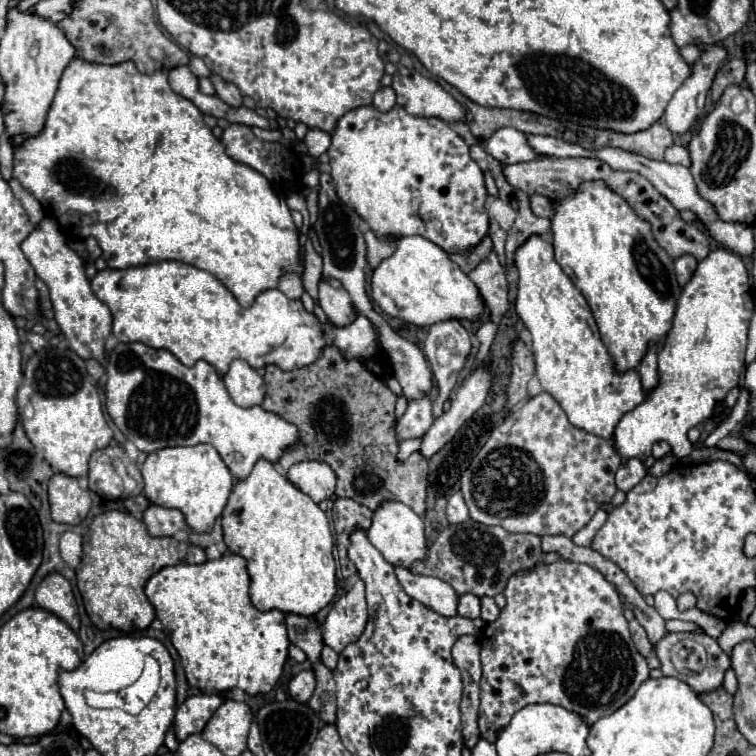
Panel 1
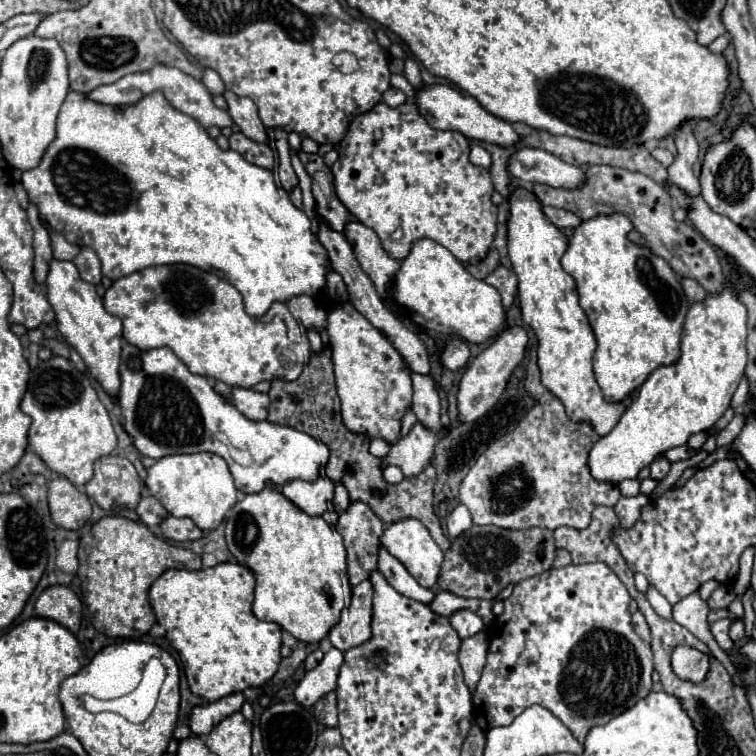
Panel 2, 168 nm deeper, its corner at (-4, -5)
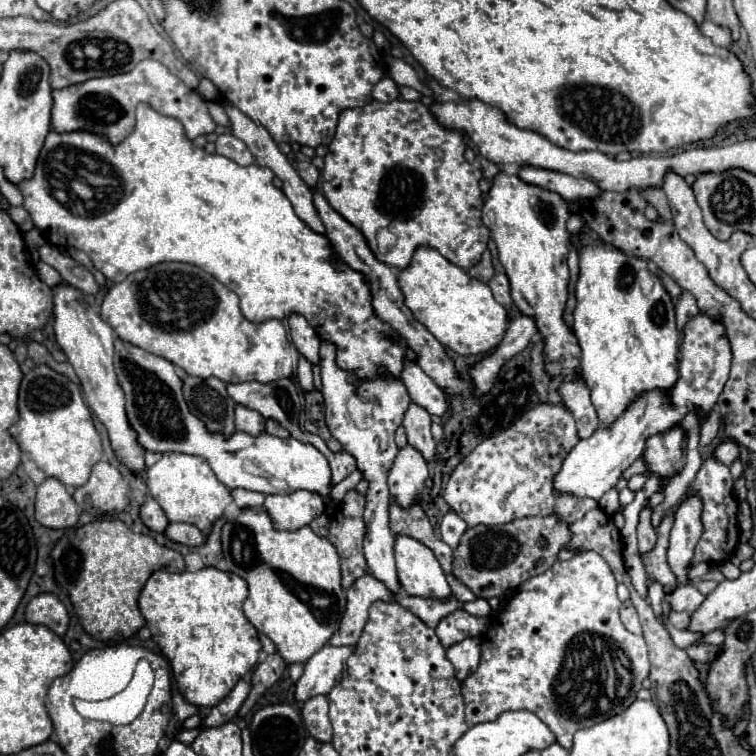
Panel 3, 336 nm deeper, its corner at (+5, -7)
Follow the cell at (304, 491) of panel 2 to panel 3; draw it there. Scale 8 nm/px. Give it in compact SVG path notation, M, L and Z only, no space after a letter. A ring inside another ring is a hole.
M293 491L287 495L267 495L265 509L277 529L295 531L319 517L325 511L325 501L319 493Z

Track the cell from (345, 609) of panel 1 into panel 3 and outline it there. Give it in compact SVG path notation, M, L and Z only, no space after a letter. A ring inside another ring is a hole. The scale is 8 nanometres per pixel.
M371 575L359 577L347 589L347 611L329 643L335 647L355 645L367 623L367 611L375 601L395 601L395 595Z

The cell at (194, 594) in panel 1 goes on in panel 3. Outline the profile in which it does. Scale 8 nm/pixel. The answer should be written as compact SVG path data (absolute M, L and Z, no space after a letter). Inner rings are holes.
M215 567L199 571L155 571L139 595L147 627L167 657L181 695L197 707L215 707L247 673L257 667L261 641L247 621L243 603L247 581Z

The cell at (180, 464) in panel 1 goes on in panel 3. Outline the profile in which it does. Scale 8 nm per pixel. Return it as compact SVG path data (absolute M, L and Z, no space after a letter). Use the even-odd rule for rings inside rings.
M167 453L145 471L145 479L151 497L163 507L169 521L191 523L201 531L211 527L231 503L231 491L215 477L209 463L197 455Z

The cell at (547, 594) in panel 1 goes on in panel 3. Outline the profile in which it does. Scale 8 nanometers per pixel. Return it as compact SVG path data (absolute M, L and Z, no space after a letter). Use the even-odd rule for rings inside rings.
M585 551L569 561L555 561L543 575L531 577L519 585L503 613L499 613L497 633L483 645L481 663L463 683L467 725L495 721L505 711L527 709L535 713L555 733L557 743L571 749L575 731L605 721L637 699L643 679L649 675L649 659L645 639L629 633L619 619L621 601L617 597L617 581L595 551ZM521 649L521 661L511 661L507 651Z

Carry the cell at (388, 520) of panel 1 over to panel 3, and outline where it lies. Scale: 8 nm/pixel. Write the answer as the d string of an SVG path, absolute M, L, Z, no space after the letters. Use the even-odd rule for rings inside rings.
M409 535L395 537L395 561L401 587L409 595L445 599L451 595L445 573L433 551Z

